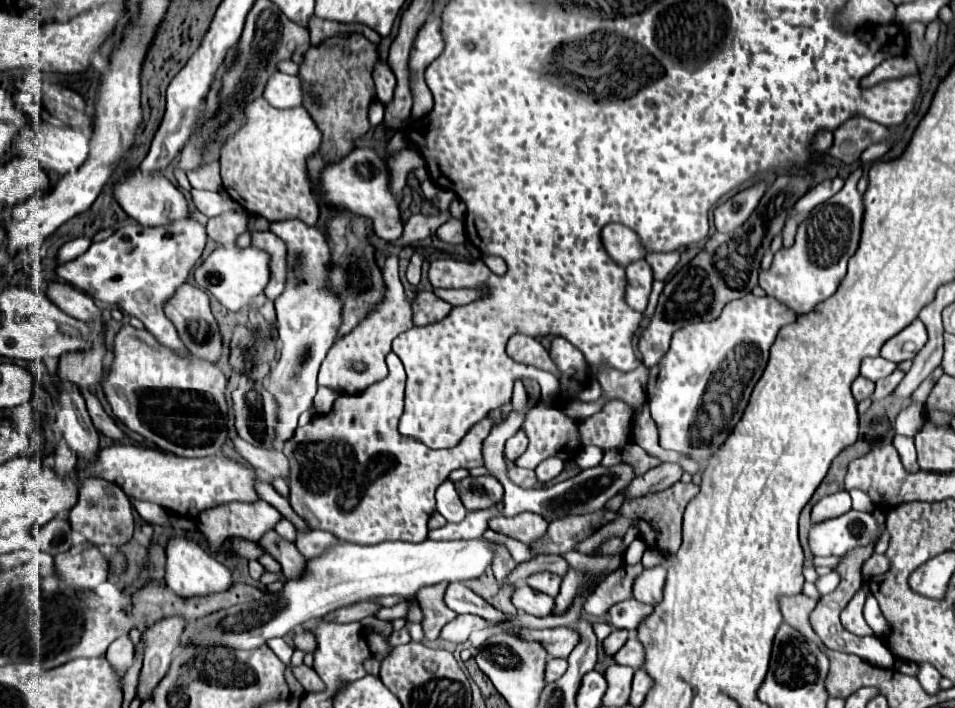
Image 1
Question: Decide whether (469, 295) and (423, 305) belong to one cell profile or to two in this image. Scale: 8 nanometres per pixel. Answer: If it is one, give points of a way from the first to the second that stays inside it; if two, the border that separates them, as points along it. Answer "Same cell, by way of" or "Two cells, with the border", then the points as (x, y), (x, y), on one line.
Two cells, with the border (433, 291), (438, 297), (443, 298), (444, 301), (451, 303), (453, 306)

